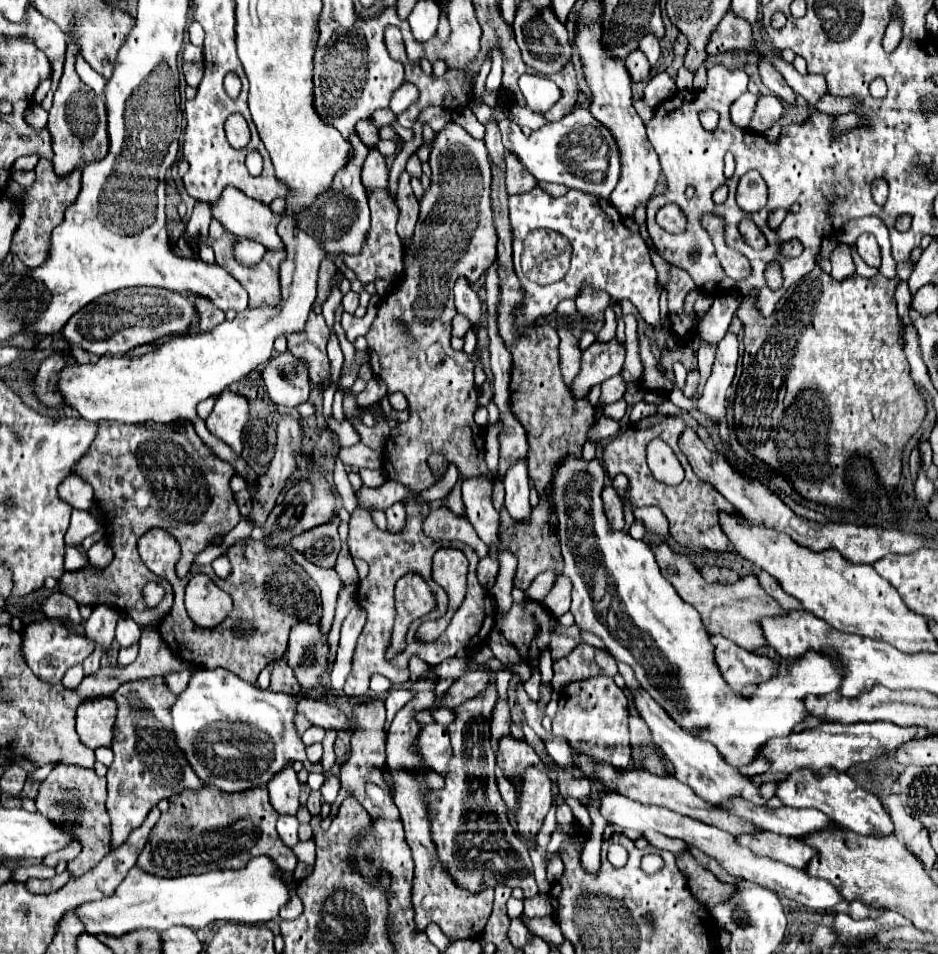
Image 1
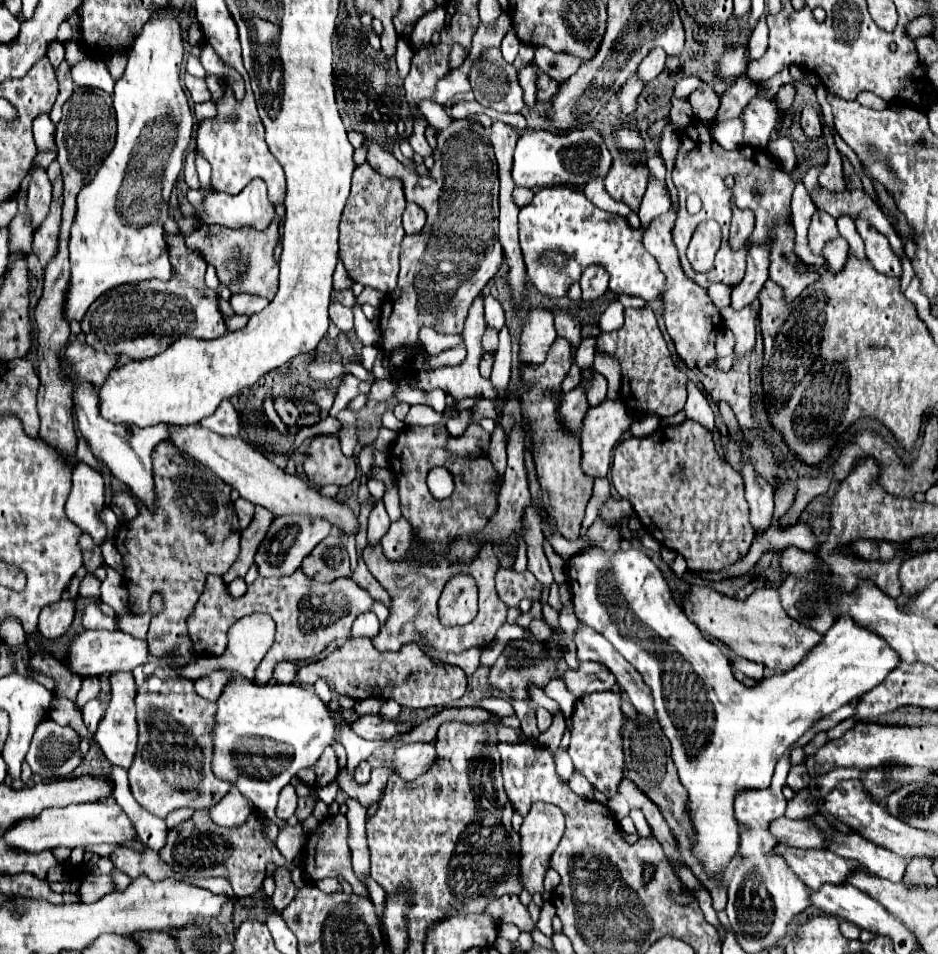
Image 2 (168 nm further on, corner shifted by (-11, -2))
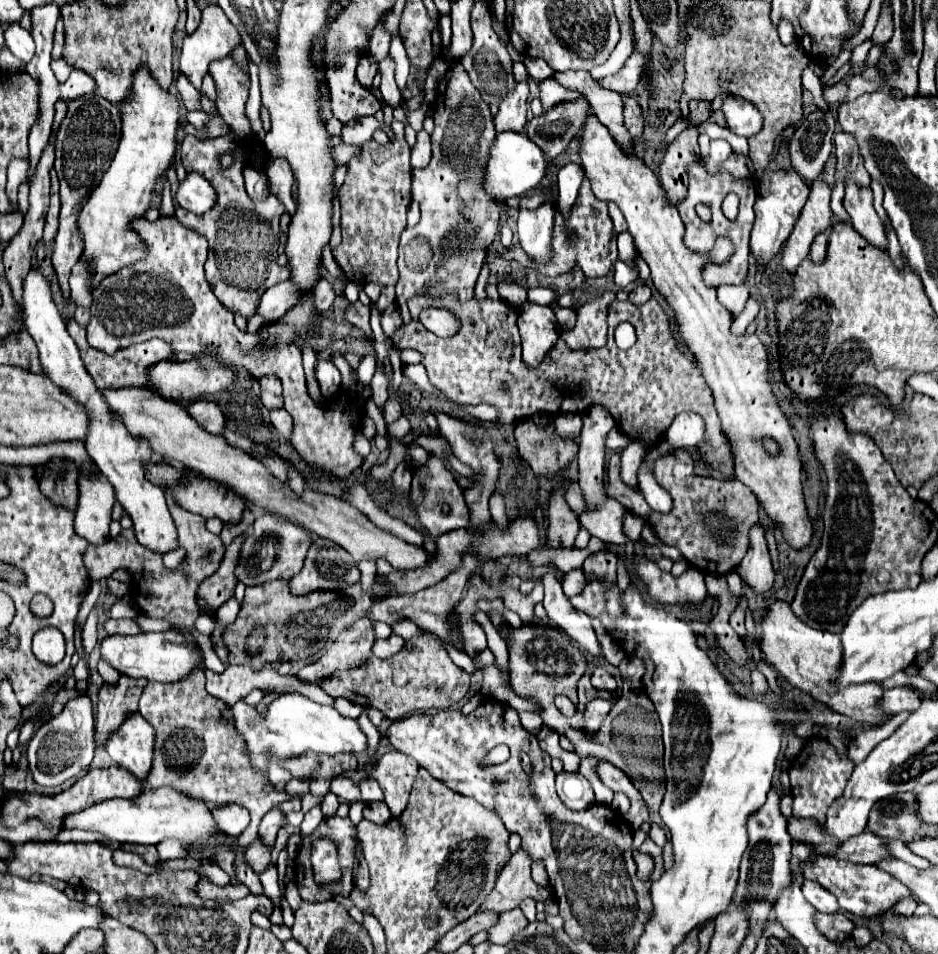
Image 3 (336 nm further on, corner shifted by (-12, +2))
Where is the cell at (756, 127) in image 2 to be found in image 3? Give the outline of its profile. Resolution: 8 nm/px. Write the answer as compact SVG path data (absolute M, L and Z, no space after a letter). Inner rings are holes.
M726 98L722 102L722 112L726 118L726 126L736 134L750 138L762 128L762 116L754 104L742 98Z

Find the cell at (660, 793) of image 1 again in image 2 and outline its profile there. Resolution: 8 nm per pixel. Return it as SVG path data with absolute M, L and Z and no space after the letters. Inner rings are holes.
M785 816L769 824L769 832L781 842L795 848L825 848L825 836L809 820L789 820Z

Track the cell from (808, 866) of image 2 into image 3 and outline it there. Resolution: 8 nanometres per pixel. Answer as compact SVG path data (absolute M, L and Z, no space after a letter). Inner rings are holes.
M818 858L816 862L804 862L802 870L804 870L804 878L818 882L828 892L832 892L838 898L838 904L846 912L868 920L878 918L882 912L890 912L902 898L914 898L914 894L910 894L910 888L906 888L892 874L876 866L864 866L864 864L854 864L848 860L834 860L834 858Z

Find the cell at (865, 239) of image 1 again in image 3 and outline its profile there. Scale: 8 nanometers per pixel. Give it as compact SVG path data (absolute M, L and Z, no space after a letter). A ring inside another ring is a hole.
M846 180L844 182L846 196L844 196L844 208L850 216L852 226L856 228L858 234L862 234L870 244L874 246L886 246L886 236L884 236L884 224L878 218L874 206L872 206L872 190Z

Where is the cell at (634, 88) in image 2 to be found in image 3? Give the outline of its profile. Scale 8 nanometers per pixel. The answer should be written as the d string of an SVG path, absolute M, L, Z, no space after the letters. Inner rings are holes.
M624 96L626 108L624 108L624 126L634 138L640 138L644 132L644 120L642 120L642 110L638 106L638 100L632 96Z

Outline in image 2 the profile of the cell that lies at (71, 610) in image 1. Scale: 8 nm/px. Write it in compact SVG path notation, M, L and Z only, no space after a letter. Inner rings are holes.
M95 602L87 604L83 610L83 628L93 628L93 630L113 630L113 618L107 618Z

